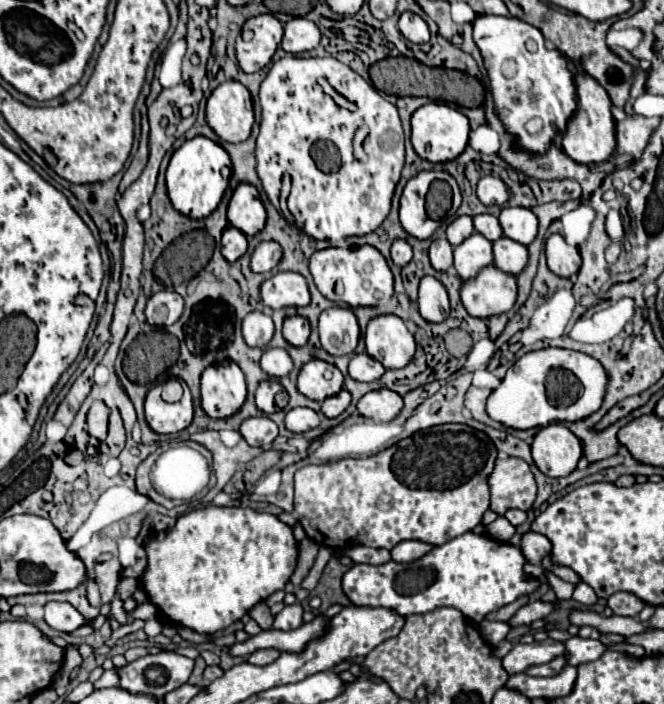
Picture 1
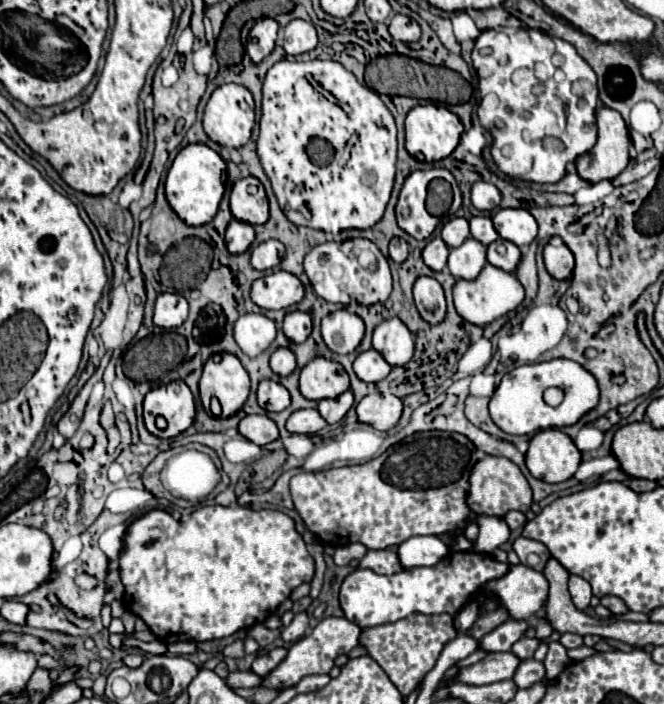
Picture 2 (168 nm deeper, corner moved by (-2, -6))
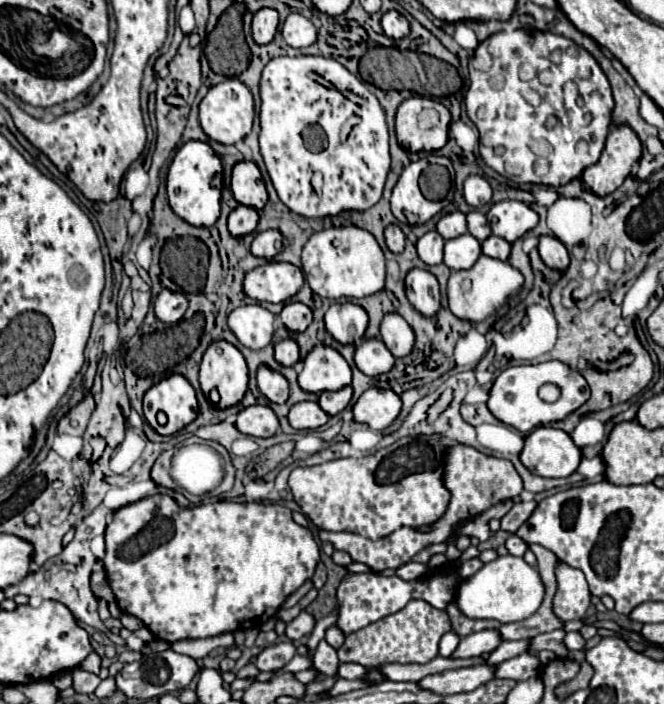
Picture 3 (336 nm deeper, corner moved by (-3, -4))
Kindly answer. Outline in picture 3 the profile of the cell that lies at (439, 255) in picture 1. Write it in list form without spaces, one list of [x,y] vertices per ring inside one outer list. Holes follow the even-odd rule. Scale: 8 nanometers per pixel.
[[[427,232],[417,240],[417,254],[425,264],[441,264],[443,262],[443,244],[445,240],[441,238],[439,232]]]

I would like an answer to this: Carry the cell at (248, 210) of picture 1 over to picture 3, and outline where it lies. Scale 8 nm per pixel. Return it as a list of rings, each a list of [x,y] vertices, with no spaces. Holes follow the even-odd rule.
[[[243,160],[233,166],[231,188],[233,188],[235,200],[245,206],[253,206],[253,208],[261,210],[267,202],[267,190],[265,190],[261,172],[255,162]]]

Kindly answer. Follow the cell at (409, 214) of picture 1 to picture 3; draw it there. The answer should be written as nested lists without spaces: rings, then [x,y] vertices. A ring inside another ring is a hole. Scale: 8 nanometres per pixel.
[[[429,154],[417,162],[411,162],[403,168],[393,192],[391,192],[390,206],[399,222],[407,222],[411,226],[427,222],[435,216],[445,202],[431,202],[419,190],[419,176],[427,164],[443,164],[453,178],[455,171],[450,159],[444,156]]]

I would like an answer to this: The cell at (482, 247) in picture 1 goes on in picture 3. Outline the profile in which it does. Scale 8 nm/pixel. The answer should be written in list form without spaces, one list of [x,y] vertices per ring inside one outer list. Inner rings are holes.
[[[469,232],[447,240],[443,250],[443,262],[451,270],[469,270],[481,254],[481,244],[477,238],[473,238]]]

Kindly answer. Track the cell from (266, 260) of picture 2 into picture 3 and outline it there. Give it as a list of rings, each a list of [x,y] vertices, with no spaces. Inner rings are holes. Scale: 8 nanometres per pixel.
[[[263,230],[255,236],[251,252],[265,260],[273,260],[283,248],[283,234],[279,230]]]

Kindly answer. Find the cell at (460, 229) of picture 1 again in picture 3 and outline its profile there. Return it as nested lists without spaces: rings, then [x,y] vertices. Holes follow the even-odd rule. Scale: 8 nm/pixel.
[[[449,212],[445,216],[441,216],[441,220],[437,222],[437,232],[445,238],[445,240],[451,240],[451,238],[457,238],[461,234],[467,232],[467,222],[465,222],[465,214],[463,212]]]

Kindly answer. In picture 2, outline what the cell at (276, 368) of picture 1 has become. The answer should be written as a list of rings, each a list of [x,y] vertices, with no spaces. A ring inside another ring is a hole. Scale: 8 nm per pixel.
[[[278,348],[272,356],[270,356],[270,368],[274,374],[278,376],[290,376],[296,370],[296,358],[292,354],[292,350],[288,348]]]

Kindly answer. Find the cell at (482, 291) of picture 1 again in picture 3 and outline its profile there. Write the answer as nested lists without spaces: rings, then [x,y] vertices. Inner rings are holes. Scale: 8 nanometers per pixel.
[[[479,256],[479,260],[469,268],[469,270],[457,270],[451,272],[449,276],[449,284],[447,284],[447,298],[449,298],[449,310],[463,320],[469,322],[481,322],[487,316],[491,316],[497,308],[501,308],[511,296],[515,296],[523,286],[523,276],[519,274],[519,270],[515,270],[509,262],[503,260],[495,260],[489,256]],[[469,278],[473,282],[471,290],[463,292],[461,290],[461,280]]]

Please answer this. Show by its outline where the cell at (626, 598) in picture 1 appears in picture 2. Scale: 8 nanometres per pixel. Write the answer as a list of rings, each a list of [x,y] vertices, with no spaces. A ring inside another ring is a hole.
[[[604,596],[600,602],[602,602],[602,606],[606,606],[614,616],[620,616],[620,614],[628,614],[628,612],[630,612],[628,606],[626,606],[620,598],[616,598],[616,596]]]

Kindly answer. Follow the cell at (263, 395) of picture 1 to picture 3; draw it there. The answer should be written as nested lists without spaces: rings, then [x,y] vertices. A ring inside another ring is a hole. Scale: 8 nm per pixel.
[[[261,366],[257,370],[257,382],[259,382],[259,390],[263,392],[263,396],[269,402],[285,404],[285,400],[289,398],[289,386],[287,386],[287,380],[283,374],[279,374],[267,366]]]

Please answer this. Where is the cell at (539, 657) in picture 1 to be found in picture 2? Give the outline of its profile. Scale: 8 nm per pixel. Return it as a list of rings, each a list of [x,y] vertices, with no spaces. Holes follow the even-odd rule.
[[[512,652],[488,654],[478,664],[462,668],[460,674],[456,676],[456,682],[466,682],[466,684],[482,686],[482,684],[492,684],[492,682],[508,680],[508,678],[514,676],[514,672],[518,670],[520,662],[522,660],[516,654],[512,654]]]

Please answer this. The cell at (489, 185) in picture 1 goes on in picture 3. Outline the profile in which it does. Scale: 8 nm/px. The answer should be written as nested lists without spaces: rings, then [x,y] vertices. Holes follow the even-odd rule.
[[[467,176],[463,186],[463,198],[469,206],[481,208],[491,200],[491,186],[483,176]]]

